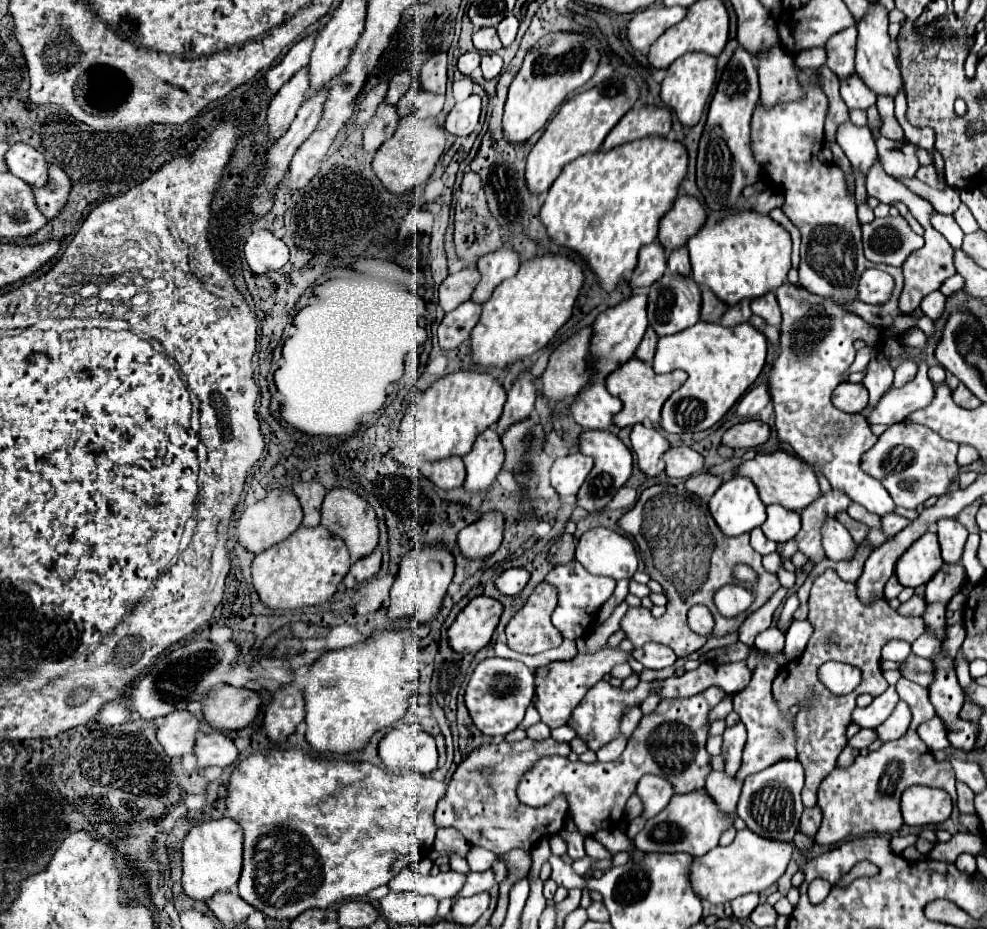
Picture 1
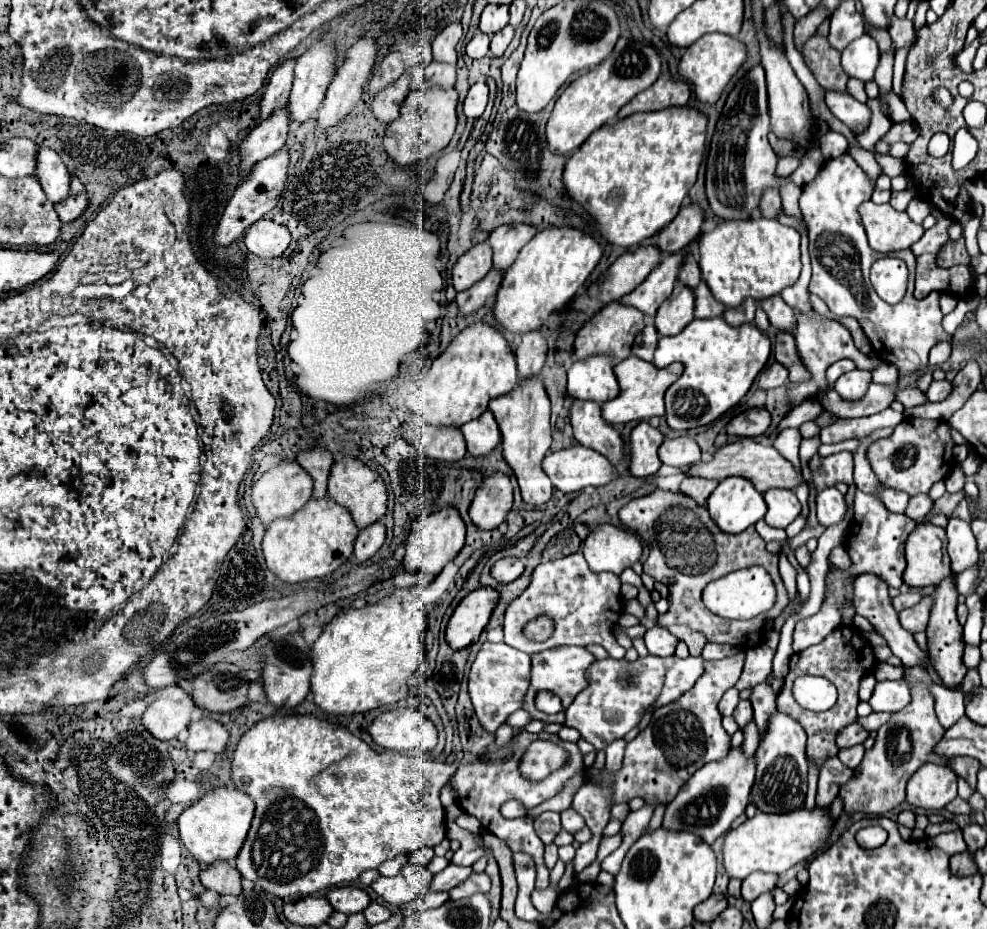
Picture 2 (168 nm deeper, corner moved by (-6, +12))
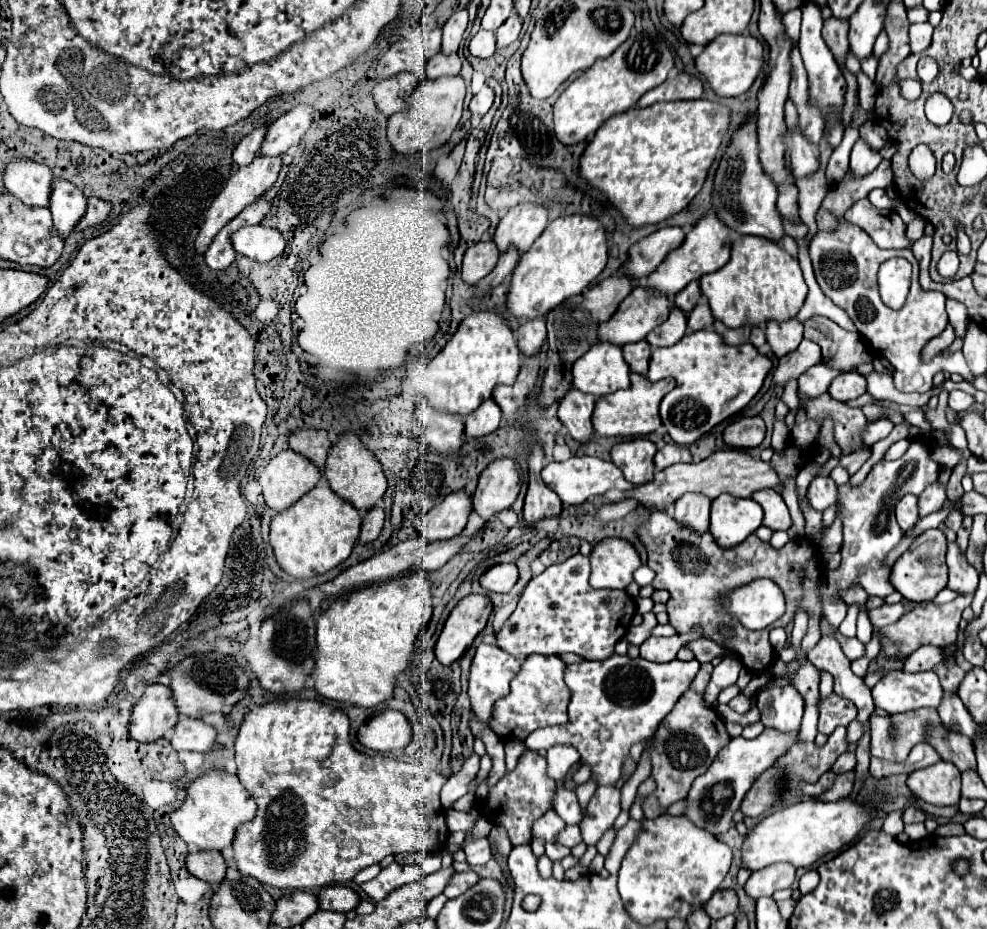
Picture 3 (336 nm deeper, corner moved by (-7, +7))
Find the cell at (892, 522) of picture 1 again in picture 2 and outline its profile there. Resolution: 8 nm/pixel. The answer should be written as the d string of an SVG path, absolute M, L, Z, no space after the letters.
M920 493L920 495L914 495L910 497L910 503L908 503L908 509L906 509L906 515L914 521L922 519L930 509L932 509L934 501L930 499L928 493Z

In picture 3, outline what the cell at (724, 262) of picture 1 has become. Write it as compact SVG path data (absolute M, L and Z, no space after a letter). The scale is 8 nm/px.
M741 236L733 240L729 262L719 270L701 276L699 284L713 316L731 328L743 324L761 326L769 320L793 318L807 296L807 284L797 256L791 256L777 242L769 242L769 238L761 236Z

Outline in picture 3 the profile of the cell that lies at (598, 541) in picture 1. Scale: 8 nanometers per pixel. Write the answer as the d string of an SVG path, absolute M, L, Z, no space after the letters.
M605 538L591 550L591 586L593 588L627 588L633 572L641 566L639 554L631 542Z

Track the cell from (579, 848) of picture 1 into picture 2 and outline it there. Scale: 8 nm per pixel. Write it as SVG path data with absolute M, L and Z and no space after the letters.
M566 809L566 811L562 811L560 817L562 817L562 827L564 827L568 833L576 833L578 829L584 827L582 815L576 813L574 809Z

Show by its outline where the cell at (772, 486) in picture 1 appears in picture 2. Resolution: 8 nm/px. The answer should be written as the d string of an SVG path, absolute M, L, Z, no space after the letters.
M740 439L734 441L730 445L720 447L714 457L704 463L694 463L688 467L688 471L684 473L688 477L704 477L704 479L714 479L714 481L722 481L726 477L744 477L748 479L760 493L764 493L770 487L782 487L782 489L794 489L800 481L802 475L792 467L790 461L786 461L772 445L760 445L752 439Z

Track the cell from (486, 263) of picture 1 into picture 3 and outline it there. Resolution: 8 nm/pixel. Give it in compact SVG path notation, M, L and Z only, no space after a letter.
M519 204L515 210L509 210L493 236L499 252L505 254L509 248L515 248L519 254L527 252L527 248L541 236L547 226L547 210L535 204Z

